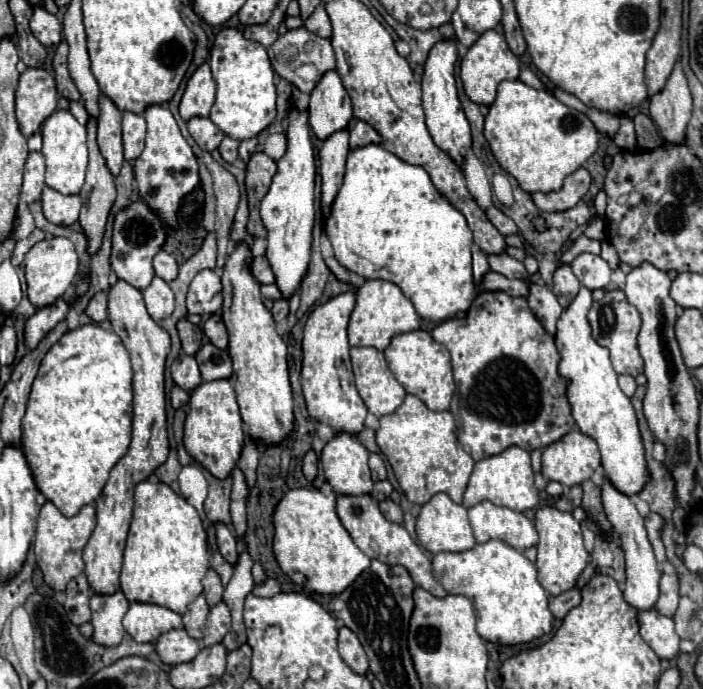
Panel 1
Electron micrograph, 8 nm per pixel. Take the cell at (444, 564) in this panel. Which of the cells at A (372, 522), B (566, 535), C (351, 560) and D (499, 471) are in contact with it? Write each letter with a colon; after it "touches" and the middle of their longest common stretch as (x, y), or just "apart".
A: touches (436, 578)
B: touches (541, 584)
C: apart
D: apart

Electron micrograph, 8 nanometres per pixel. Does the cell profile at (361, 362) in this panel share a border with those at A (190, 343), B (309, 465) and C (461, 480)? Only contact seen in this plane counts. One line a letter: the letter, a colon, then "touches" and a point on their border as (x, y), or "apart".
A: apart
B: apart
C: touches (395, 409)

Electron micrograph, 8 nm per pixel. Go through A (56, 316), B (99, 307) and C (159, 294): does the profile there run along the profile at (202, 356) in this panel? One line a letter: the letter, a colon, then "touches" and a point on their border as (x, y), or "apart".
A: apart
B: apart
C: apart

